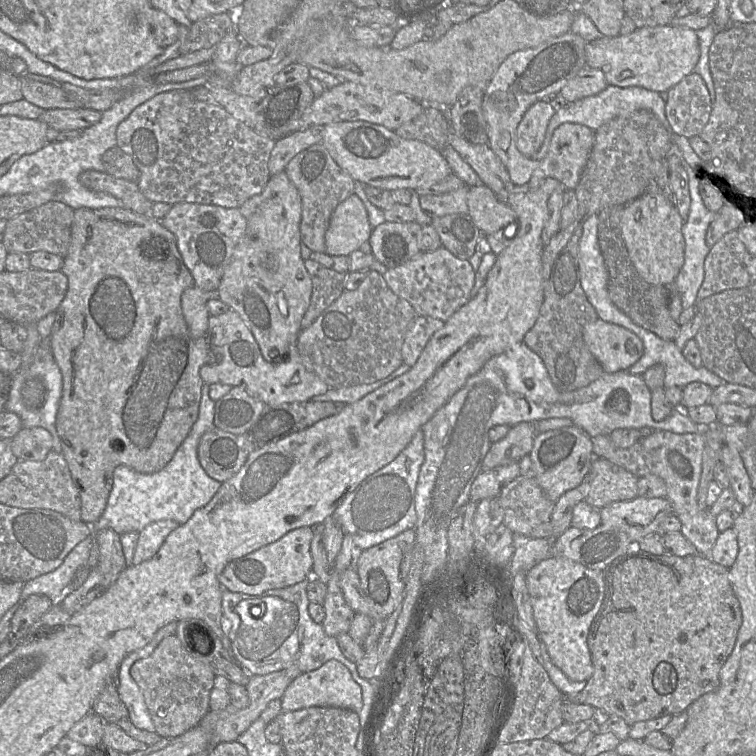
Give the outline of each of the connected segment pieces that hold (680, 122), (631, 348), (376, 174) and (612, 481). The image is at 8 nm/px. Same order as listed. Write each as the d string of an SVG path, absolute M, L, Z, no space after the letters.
M692 72L679 83L668 90L668 100L665 103L666 117L675 134L692 138L700 136L707 124L713 108L708 88L703 78Z
M600 318L584 327L583 339L604 373L627 371L644 353L643 342L636 334Z
M362 120L324 126L322 143L335 162L354 181L389 191L398 189L415 191L422 186L437 183L452 173L441 152L425 142L404 139L382 125Z
M594 458L587 476L589 492L584 499L590 506L601 508L617 501L638 496L638 477L603 458Z

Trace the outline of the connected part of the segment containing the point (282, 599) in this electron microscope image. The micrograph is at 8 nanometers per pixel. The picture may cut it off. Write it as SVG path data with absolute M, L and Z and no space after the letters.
M307 578L293 586L266 591L260 596L231 592L222 587L221 628L230 640L233 660L251 676L267 675L289 667L297 667L302 673L310 672L329 660L345 665L362 690L363 705L358 712L360 732L356 742L357 750L361 751L363 722L374 696L374 688L369 680L360 677L356 664L343 655L337 638L328 636L322 624L311 619L308 613L308 582Z

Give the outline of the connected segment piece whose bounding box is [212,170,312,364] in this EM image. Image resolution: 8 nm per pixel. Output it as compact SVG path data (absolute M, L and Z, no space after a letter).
M285 170L270 177L260 194L240 206L247 221L245 235L233 250L214 295L243 319L251 330L264 359L273 364L286 361L292 346L297 345L301 320L309 307L312 294L311 277L304 266L300 251L301 197Z

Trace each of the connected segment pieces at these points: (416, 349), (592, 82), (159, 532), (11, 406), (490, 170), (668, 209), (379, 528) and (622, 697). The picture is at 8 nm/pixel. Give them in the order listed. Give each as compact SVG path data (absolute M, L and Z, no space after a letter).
M418 315L405 333L401 355L404 364L412 367L418 360L426 344L444 326L445 322L428 316Z
M589 67L582 68L575 77L551 99L551 104L558 110L562 105L602 92L608 83L602 70Z
M160 520L148 524L140 532L131 565L138 565L152 558L164 543L167 536L179 524L173 520Z
M49 346L38 348L30 366L23 366L11 375L9 398L5 411L17 414L23 428L41 427L52 436L55 452L62 454L60 439L56 431L56 416L62 393L62 376Z
M451 128L448 143L460 154L462 159L473 169L482 184L489 187L496 195L526 193L537 189L546 178L541 169L533 172L525 185L515 184L493 150L486 144L473 144L455 134Z
M645 194L624 206L620 223L629 258L640 277L653 285L673 285L683 266L685 250L683 219L676 205L663 195Z
M419 430L394 460L363 480L335 509L333 518L361 550L415 528L416 486L424 457L424 435Z
M634 546L629 553L620 559L616 559L604 569L603 574L606 576L604 579L605 597L599 612L592 621L587 637L593 674L583 690L565 699L573 703L587 704L595 709L601 709L608 715L622 718L629 726L632 726L639 721L682 713L700 696L716 690L720 685L720 670L734 648L737 633L742 624L742 612L730 582L729 569L714 562L709 556L701 554L685 557L672 554L651 555L641 553Z

